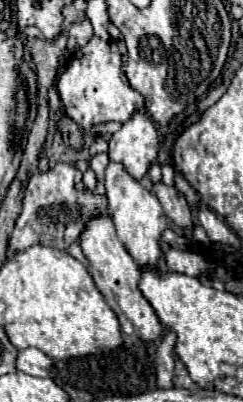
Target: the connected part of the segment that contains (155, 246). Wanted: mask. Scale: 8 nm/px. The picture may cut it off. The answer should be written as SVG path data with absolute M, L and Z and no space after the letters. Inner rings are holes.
M110 162L106 170L106 196L108 196L108 214L116 226L120 242L126 246L130 256L140 268L158 270L156 264L162 258L160 250L160 236L168 228L168 218L154 194L150 194L146 188L136 182L122 164Z

